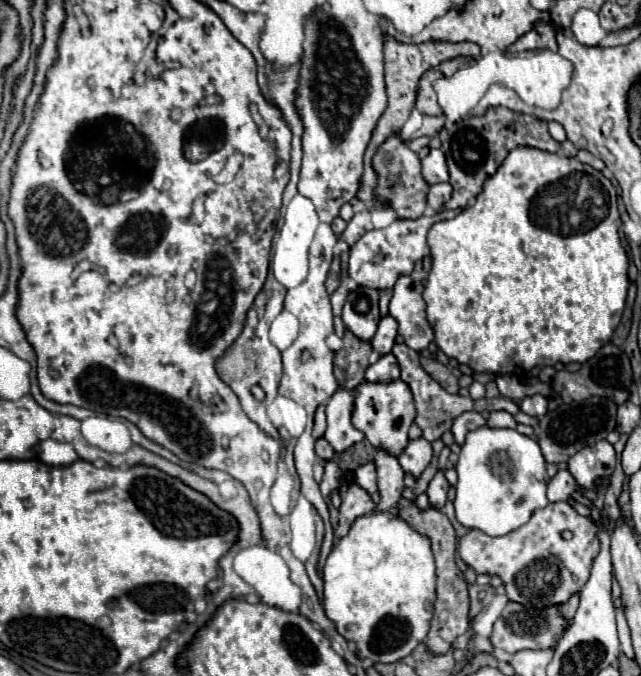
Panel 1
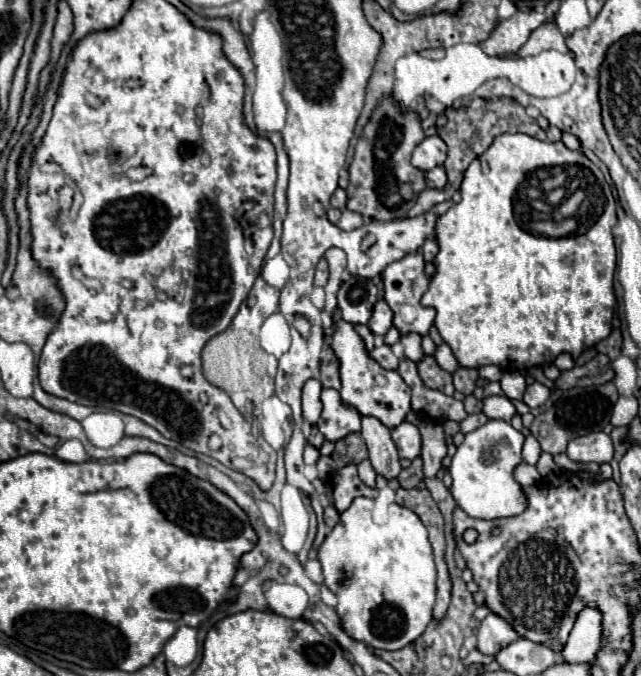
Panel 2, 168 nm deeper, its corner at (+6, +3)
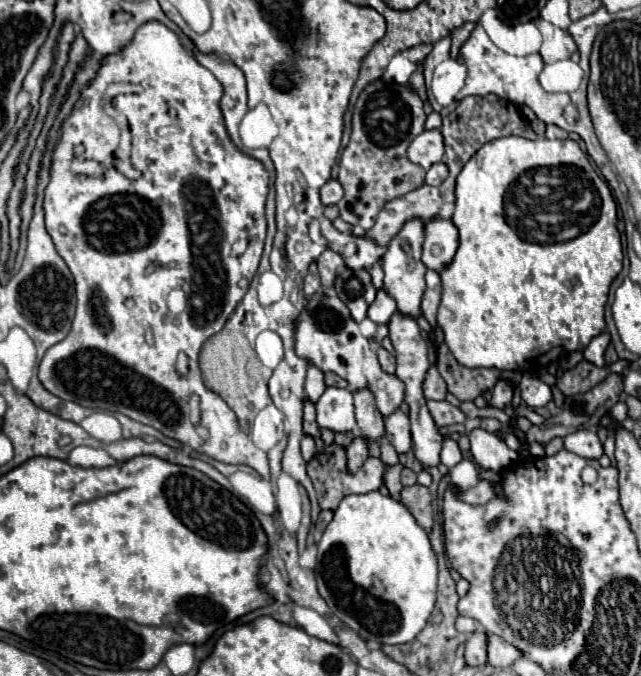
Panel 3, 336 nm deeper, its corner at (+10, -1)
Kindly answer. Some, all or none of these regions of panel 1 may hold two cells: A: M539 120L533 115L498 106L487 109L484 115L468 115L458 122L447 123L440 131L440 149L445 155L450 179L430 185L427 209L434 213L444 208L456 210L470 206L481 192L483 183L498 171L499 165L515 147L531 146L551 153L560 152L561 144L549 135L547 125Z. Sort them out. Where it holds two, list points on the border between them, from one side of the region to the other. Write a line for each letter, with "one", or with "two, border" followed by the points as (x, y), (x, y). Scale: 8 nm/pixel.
A: two, border (447, 182), (451, 186), (451, 195), (444, 204), (445, 207)

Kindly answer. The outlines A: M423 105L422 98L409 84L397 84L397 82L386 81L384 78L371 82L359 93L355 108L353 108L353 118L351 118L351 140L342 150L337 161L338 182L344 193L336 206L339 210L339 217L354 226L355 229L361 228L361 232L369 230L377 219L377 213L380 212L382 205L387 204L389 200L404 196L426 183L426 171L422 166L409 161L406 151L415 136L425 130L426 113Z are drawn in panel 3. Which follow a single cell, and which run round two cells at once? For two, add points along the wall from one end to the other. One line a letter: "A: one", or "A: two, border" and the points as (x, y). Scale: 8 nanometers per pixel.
A: one

